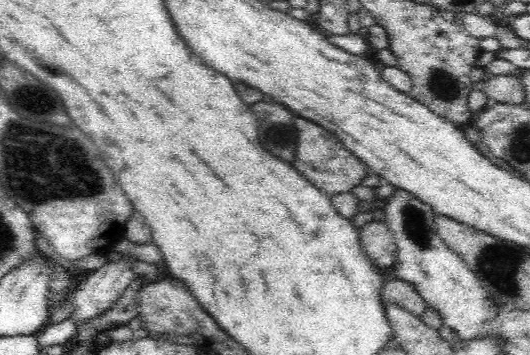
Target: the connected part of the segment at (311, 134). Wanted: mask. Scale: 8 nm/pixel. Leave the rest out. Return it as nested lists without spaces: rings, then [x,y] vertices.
[[[295,116],[294,125],[297,126],[297,150],[293,166],[319,190],[331,195],[344,193],[370,175],[368,166],[347,150],[331,131],[299,116]]]

